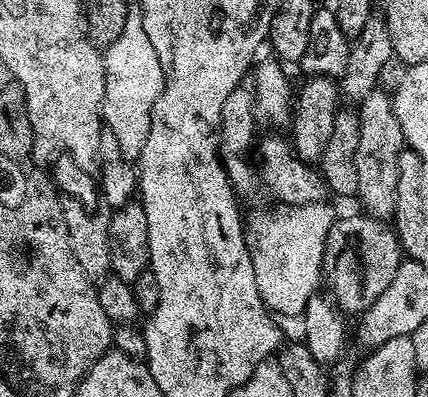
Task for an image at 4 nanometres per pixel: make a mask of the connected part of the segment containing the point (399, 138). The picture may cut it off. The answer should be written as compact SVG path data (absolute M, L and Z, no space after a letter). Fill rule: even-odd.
M378 88L359 103L359 152L355 152L355 172L359 172L359 188L356 197L364 213L370 218L389 220L395 212L395 200L399 188L399 156L407 148L403 128L395 120L393 95Z

